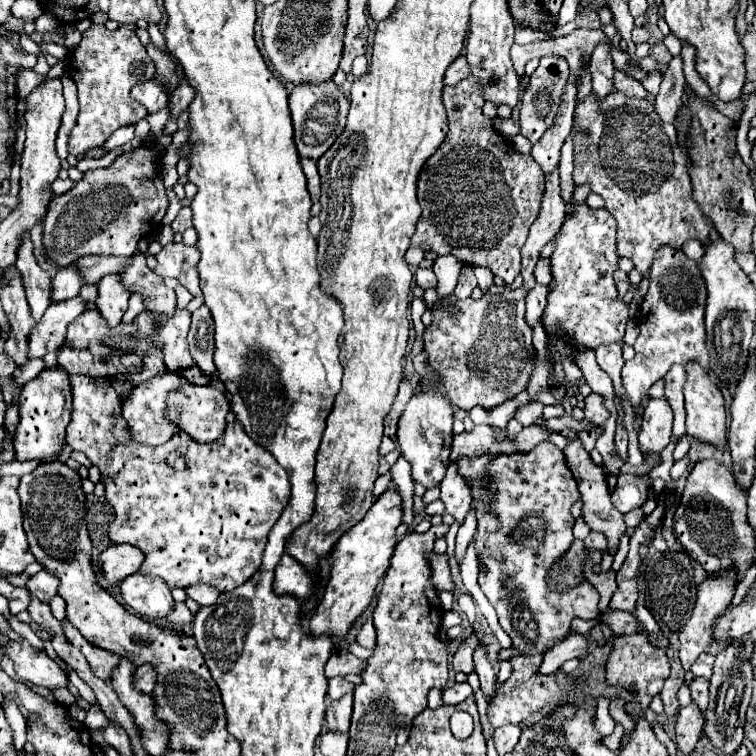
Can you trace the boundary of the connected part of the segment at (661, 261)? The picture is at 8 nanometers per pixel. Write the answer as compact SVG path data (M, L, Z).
M662 248L658 256L654 258L654 264L650 268L650 288L648 294L642 300L640 306L640 336L634 344L636 356L624 364L622 368L622 386L628 394L628 400L634 408L634 430L642 430L642 416L638 410L642 408L642 398L648 396L648 390L654 382L666 376L666 372L674 364L688 364L688 362L698 362L704 370L710 370L710 354L706 350L706 330L704 330L704 308L706 308L706 284L698 272L698 264L690 258L686 258L680 250L674 252L672 248Z

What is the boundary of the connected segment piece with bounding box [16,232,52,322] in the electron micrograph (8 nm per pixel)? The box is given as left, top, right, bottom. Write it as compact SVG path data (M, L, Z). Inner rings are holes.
M26 232L22 236L22 244L18 248L18 258L16 258L16 268L22 272L22 278L26 280L26 298L30 300L30 310L36 322L42 320L42 314L46 308L52 304L52 278L46 270L42 270L36 262L34 256L34 246L32 238Z

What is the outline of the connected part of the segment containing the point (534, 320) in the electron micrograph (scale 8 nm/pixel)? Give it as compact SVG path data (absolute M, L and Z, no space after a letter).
M536 284L526 296L526 324L530 328L534 328L538 324L538 320L542 318L542 312L546 306L546 294L548 294L548 286Z

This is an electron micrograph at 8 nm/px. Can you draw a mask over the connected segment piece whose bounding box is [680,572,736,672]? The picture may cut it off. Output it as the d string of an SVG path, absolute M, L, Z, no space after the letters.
M720 572L718 576L708 576L700 588L698 588L698 600L692 612L692 618L688 620L686 628L680 634L680 662L684 666L684 670L688 672L692 662L708 648L708 644L712 642L712 628L718 620L718 616L728 608L732 596L734 596L734 588L736 588L736 572Z

